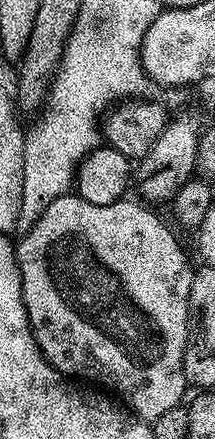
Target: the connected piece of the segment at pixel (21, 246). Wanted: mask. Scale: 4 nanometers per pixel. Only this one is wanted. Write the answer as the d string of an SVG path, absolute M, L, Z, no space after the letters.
M76 193L61 195L40 213L39 219L21 236L22 240L17 240L16 254L28 321L34 331L34 340L42 356L64 377L77 377L79 380L91 379L94 383L103 383L104 386L111 387L115 391L113 394L139 419L153 421L160 418L163 413L168 413L168 409L179 406L187 398L188 384L182 362L192 330L190 294L194 271L186 260L177 237L166 228L165 221L156 212L149 211L151 208L145 202L137 202L133 203L130 197L124 197L112 205L92 205L92 201L84 201Z

